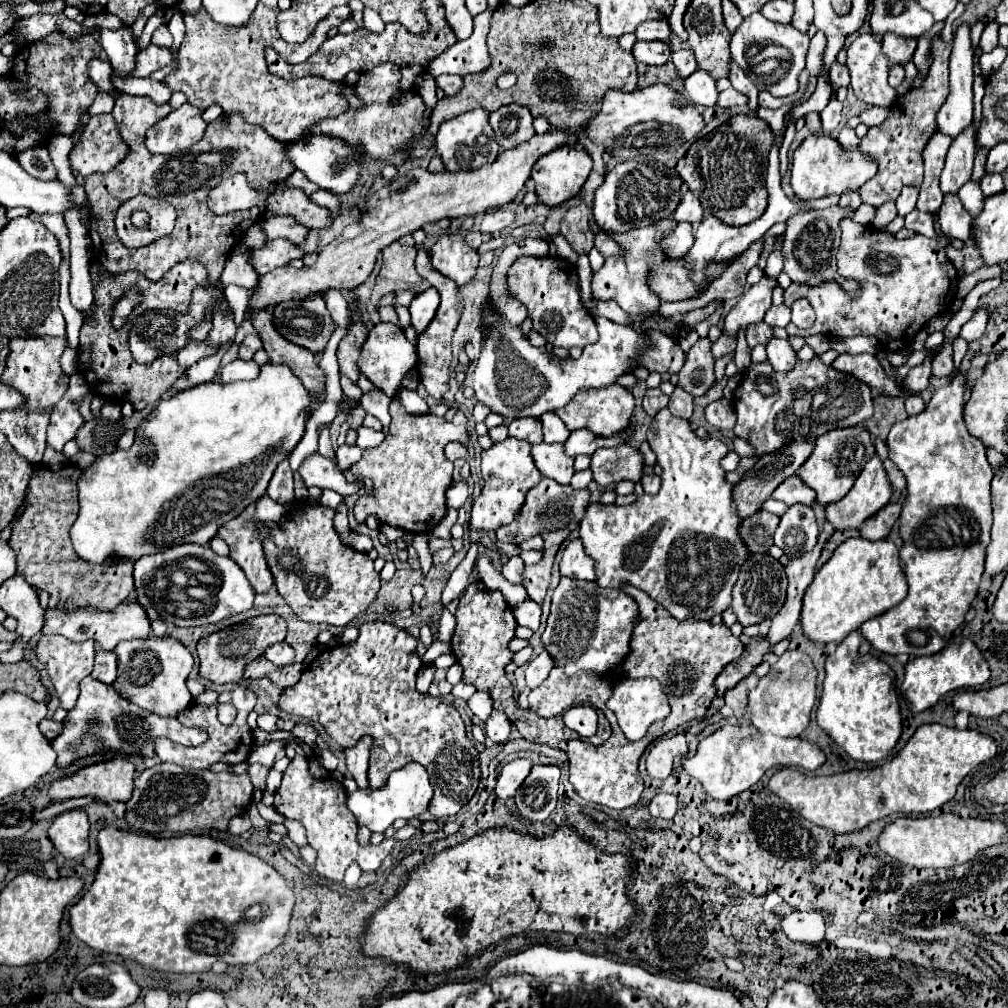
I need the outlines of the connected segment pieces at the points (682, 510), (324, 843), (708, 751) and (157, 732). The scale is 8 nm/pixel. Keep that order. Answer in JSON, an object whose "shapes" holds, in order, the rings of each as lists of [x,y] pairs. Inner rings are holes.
{"shapes":[[[[662,408],[654,416],[648,430],[648,444],[662,466],[660,492],[656,496],[642,494],[628,506],[592,502],[580,522],[580,538],[586,552],[596,558],[596,582],[602,588],[620,588],[622,582],[630,582],[660,602],[676,620],[710,620],[730,606],[730,590],[742,562],[748,558],[748,550],[744,550],[744,542],[736,534],[740,520],[732,510],[732,484],[724,480],[724,470],[718,464],[728,452],[728,446],[716,438],[698,438],[690,424],[672,416],[668,408]]],[[[298,752],[294,756],[294,760],[290,762],[290,766],[284,772],[282,784],[274,794],[274,808],[284,816],[284,818],[292,818],[298,820],[304,828],[306,828],[306,836],[308,836],[308,844],[318,852],[318,860],[316,860],[316,872],[328,880],[340,882],[344,876],[344,870],[350,866],[350,862],[356,861],[362,871],[377,870],[384,858],[390,854],[396,842],[399,840],[408,840],[414,833],[415,828],[409,824],[397,831],[397,833],[385,839],[378,846],[368,844],[366,846],[358,846],[356,842],[356,832],[358,832],[358,824],[352,818],[352,814],[346,808],[346,790],[340,782],[336,782],[334,778],[322,778],[316,780],[308,774],[308,758],[304,752]]],[[[722,726],[708,738],[704,738],[696,754],[682,760],[682,768],[696,778],[704,792],[712,796],[714,800],[728,800],[744,790],[748,790],[752,784],[756,784],[766,770],[770,768],[802,768],[802,770],[816,770],[824,764],[826,756],[816,746],[802,738],[782,738],[772,734],[762,734],[754,726]]],[[[86,676],[80,682],[80,698],[78,698],[76,706],[72,710],[68,710],[62,726],[64,726],[62,732],[54,740],[50,740],[50,746],[58,754],[58,760],[56,760],[58,768],[70,766],[76,758],[96,754],[96,744],[92,742],[92,736],[96,736],[100,740],[100,746],[104,752],[120,752],[120,754],[142,756],[142,758],[154,756],[154,742],[158,738],[168,738],[172,742],[184,744],[184,746],[198,746],[206,740],[204,730],[186,728],[176,718],[160,718],[152,712],[146,712],[140,706],[128,702],[126,698],[120,698],[120,694],[116,694],[112,690],[112,686],[102,684],[90,676]],[[70,744],[78,744],[76,754],[72,754],[68,750]]]]}

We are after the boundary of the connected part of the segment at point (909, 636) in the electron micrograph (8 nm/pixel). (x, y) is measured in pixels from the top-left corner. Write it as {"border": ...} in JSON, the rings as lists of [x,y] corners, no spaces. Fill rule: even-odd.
{"border":[[[956,376],[950,386],[934,390],[932,400],[924,412],[908,416],[904,422],[892,426],[886,438],[888,458],[902,470],[908,480],[908,496],[900,512],[900,538],[904,542],[900,548],[900,560],[904,562],[908,596],[892,610],[860,626],[862,636],[884,654],[908,654],[916,658],[940,652],[948,644],[954,630],[964,624],[966,612],[970,610],[970,604],[978,592],[980,576],[984,572],[986,546],[990,542],[990,482],[994,474],[986,460],[984,444],[968,434],[962,420],[964,390],[964,378]]]}

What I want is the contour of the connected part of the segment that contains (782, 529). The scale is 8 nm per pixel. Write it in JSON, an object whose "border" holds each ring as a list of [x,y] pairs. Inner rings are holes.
{"border":[[[792,504],[786,514],[782,514],[780,524],[774,532],[774,544],[784,550],[790,558],[800,558],[818,542],[818,522],[810,506]]]}

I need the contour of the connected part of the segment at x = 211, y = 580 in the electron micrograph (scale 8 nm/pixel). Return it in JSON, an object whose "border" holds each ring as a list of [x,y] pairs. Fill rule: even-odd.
{"border":[[[178,544],[168,550],[158,552],[156,556],[144,556],[134,562],[134,580],[138,602],[144,608],[154,608],[168,624],[174,626],[202,626],[202,624],[216,624],[224,618],[234,614],[246,612],[252,608],[254,602],[254,588],[246,580],[242,568],[228,556],[214,554],[208,546],[204,546],[198,554],[192,556],[192,544]],[[174,560],[192,560],[198,566],[190,568],[184,564],[188,574],[188,586],[178,588],[174,584],[174,570],[178,570],[178,562]]]}

